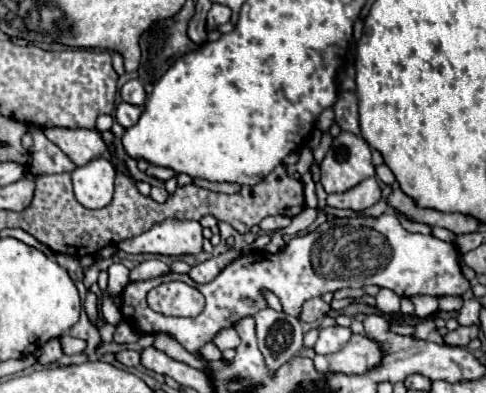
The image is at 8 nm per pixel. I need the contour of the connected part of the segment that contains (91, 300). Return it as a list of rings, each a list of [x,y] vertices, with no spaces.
[[[87,291],[87,297],[85,297],[85,311],[89,315],[89,319],[97,325],[103,325],[103,321],[97,319],[97,295],[93,291]]]

